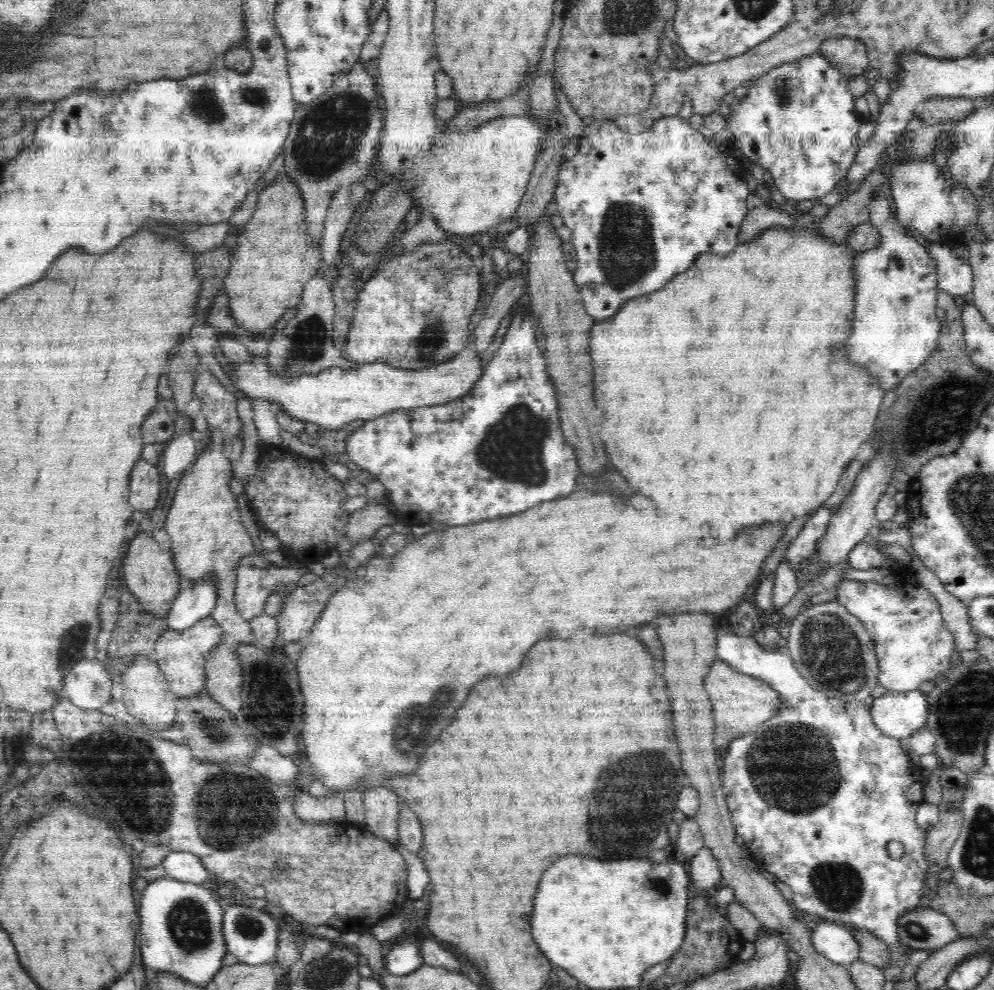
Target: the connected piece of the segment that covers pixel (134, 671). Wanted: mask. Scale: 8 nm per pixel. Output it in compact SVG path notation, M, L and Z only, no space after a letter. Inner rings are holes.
M150 655L136 656L126 665L121 673L121 688L120 701L127 708L127 712L137 718L143 729L154 732L172 728L177 713L175 702L179 697L170 690L168 679Z

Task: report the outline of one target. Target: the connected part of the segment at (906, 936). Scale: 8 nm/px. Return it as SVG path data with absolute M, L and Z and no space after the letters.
M915 907L904 913L897 920L897 931L909 951L933 952L962 938L950 917L930 907Z

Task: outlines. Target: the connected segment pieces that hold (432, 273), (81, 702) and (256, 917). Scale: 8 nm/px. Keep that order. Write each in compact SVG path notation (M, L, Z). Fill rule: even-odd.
M458 242L420 243L411 251L390 258L358 290L352 328L342 350L344 358L360 364L388 362L388 366L402 366L404 370L427 369L450 360L459 350L471 346L469 326L480 299L481 286L481 266Z
M84 658L64 676L63 694L76 706L100 710L111 698L111 674L97 658Z
M239 900L224 905L222 934L227 952L234 954L238 962L256 966L273 962L279 941L280 926L262 908L240 905Z

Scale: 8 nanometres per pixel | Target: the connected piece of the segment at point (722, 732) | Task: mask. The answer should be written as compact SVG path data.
M716 660L705 676L705 689L712 705L716 726L716 752L746 733L753 733L759 724L772 718L779 709L781 696L768 683L734 670L728 663Z

